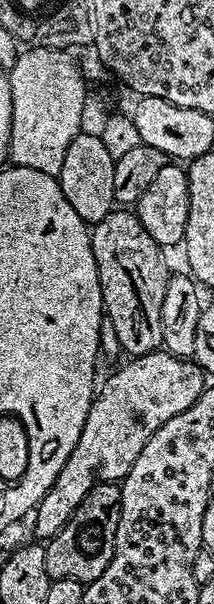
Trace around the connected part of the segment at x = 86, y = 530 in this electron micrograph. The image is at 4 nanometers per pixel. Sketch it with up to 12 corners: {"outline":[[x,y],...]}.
{"outline":[[120,484],[94,486],[44,544],[49,581],[110,566]]}

